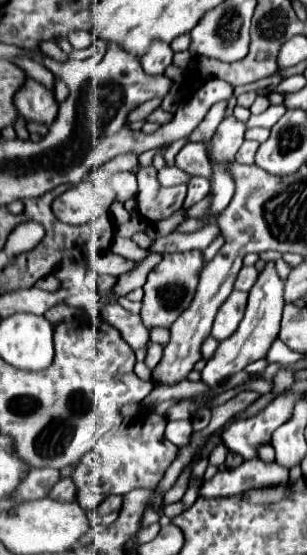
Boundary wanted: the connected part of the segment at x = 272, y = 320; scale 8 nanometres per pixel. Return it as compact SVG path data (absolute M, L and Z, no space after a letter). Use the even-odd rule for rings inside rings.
M267 261L265 269L259 273L257 283L253 285L253 289L249 291L249 303L247 303L247 311L243 321L239 323L237 331L223 339L215 351L215 355L207 361L205 369L201 371L201 381L209 387L219 387L221 383L225 383L229 377L233 377L237 371L243 371L249 363L263 359L267 355L267 349L271 347L273 339L279 333L279 321L281 321L281 311L283 311L283 289L285 289L285 281L277 275L275 263Z

